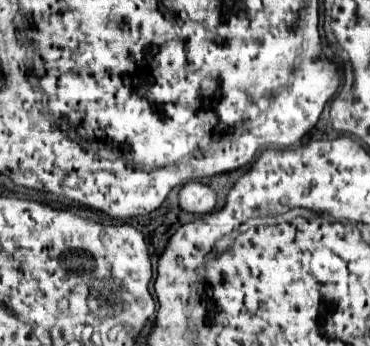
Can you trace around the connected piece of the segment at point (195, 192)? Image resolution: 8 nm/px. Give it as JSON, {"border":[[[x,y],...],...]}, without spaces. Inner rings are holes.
{"border":[[[187,182],[179,192],[179,208],[191,214],[207,214],[215,208],[215,192],[201,182]]]}

